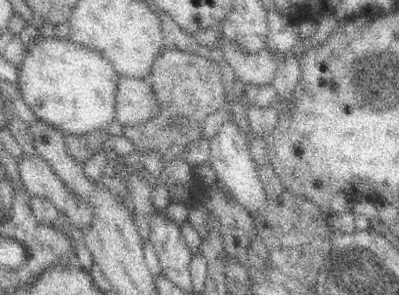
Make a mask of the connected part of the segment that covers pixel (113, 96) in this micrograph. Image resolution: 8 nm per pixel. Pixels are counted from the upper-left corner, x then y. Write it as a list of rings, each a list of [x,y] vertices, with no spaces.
[[[55,36],[33,40],[23,57],[17,88],[35,116],[67,136],[109,132],[111,124],[117,120],[119,76],[107,58],[75,48],[67,40],[55,40]]]

